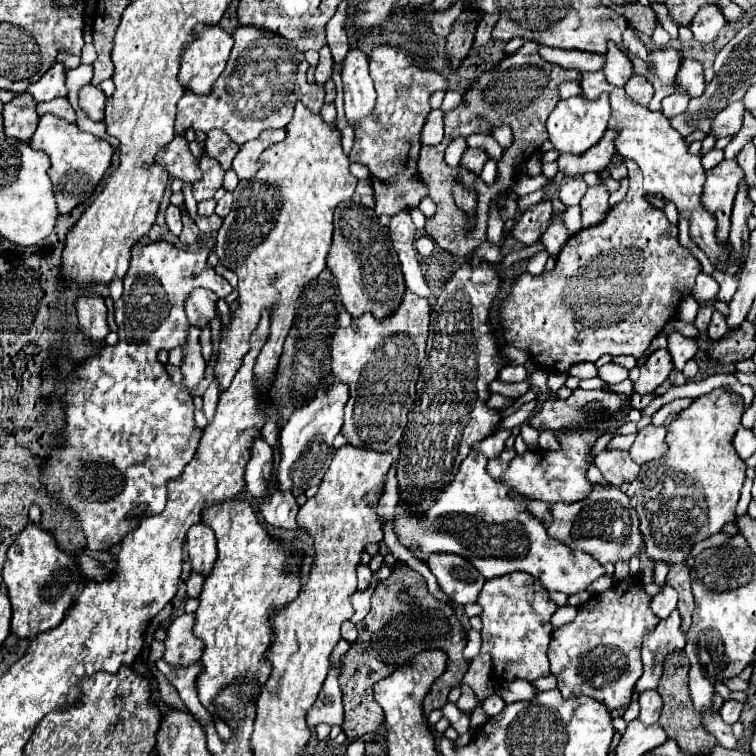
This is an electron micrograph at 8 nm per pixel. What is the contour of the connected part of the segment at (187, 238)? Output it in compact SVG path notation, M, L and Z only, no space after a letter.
M184 205L180 207L180 211L182 211L182 223L184 223L184 229L180 233L180 241L186 243L186 245L192 245L196 241L196 237L198 237L198 227L196 227L194 219L188 215L188 211L186 211Z

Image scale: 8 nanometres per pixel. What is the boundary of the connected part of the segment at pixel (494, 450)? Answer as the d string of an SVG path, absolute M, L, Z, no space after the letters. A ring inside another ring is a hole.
M500 429L496 435L492 435L492 437L484 439L484 441L480 441L480 443L476 443L472 449L478 449L478 451L484 453L488 459L492 459L492 457L496 457L496 455L504 449L504 443L506 443L506 439L508 439L510 435L512 435L510 429Z

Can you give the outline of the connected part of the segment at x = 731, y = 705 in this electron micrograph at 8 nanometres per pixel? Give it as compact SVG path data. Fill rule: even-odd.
M724 701L722 709L720 709L720 717L728 725L734 725L740 719L740 711L742 711L742 703L738 703L738 701Z

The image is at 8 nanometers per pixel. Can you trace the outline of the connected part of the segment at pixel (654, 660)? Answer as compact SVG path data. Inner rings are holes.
M678 611L670 613L668 619L660 621L654 631L646 633L646 641L642 645L642 661L644 661L644 673L638 679L636 691L642 693L646 689L656 689L664 659L666 655L684 649L686 645L686 635L680 629L680 615Z

